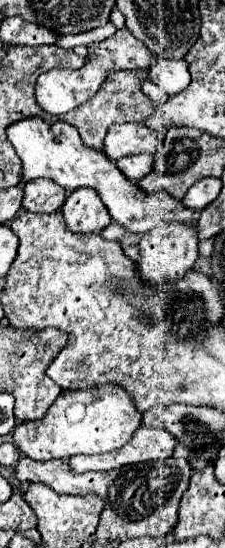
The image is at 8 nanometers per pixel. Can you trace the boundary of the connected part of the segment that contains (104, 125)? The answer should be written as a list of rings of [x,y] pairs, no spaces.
[[[148,69],[110,71],[94,97],[90,97],[86,103],[78,105],[76,109],[68,111],[66,115],[56,117],[56,121],[66,121],[66,123],[74,125],[80,131],[80,137],[88,147],[102,151],[106,131],[112,123],[116,123],[116,121],[142,121],[154,113],[154,107],[150,105],[148,97],[140,91],[142,83],[148,79],[148,73],[150,73]]]

